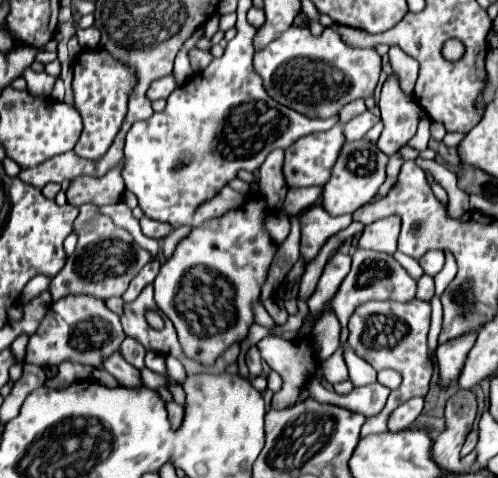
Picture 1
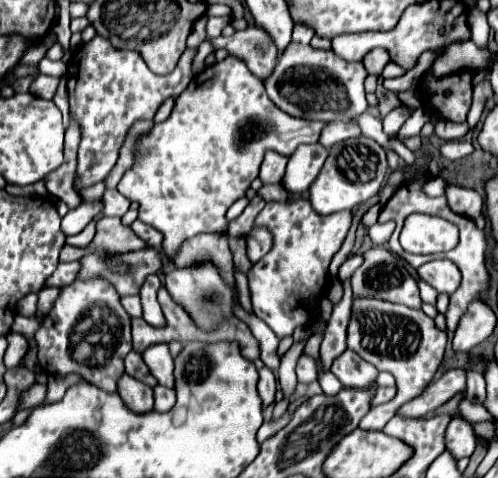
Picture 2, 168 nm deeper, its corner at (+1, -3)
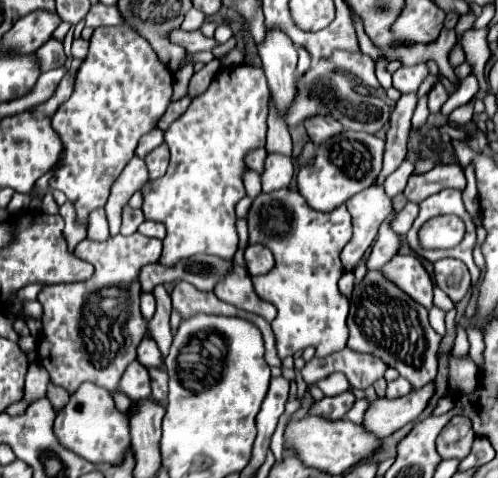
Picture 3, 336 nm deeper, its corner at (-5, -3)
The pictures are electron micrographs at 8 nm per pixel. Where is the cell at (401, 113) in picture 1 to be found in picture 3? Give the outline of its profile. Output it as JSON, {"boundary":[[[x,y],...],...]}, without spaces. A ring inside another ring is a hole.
{"boundary":[[[438,163],[436,167],[426,173],[412,173],[404,193],[412,203],[420,203],[422,199],[426,199],[442,189],[456,189],[456,191],[466,189],[466,177],[464,177],[464,171],[460,165]]]}

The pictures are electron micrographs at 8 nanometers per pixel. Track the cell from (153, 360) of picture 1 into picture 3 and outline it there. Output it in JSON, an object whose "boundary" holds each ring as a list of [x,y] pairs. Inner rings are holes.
{"boundary":[[[142,339],[142,343],[138,345],[138,361],[144,367],[160,367],[160,369],[164,369],[162,353],[160,353],[158,345],[152,339]]]}

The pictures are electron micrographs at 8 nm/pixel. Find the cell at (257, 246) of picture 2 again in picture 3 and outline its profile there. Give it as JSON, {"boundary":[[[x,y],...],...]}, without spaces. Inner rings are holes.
{"boundary":[[[260,243],[250,245],[244,251],[244,257],[246,257],[246,267],[248,267],[250,275],[262,275],[274,267],[274,257],[272,257],[270,249]]]}

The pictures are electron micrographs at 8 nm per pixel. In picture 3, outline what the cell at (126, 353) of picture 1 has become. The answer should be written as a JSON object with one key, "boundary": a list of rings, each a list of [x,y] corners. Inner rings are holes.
{"boundary":[[[138,361],[130,363],[124,377],[122,377],[122,391],[130,395],[132,401],[150,397],[150,375],[148,369],[142,367]]]}

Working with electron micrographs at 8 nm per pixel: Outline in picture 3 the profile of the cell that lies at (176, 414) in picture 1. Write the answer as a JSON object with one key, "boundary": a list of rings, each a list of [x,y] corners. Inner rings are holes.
{"boundary":[[[148,369],[152,379],[152,397],[158,403],[166,403],[168,399],[168,373],[164,369]]]}

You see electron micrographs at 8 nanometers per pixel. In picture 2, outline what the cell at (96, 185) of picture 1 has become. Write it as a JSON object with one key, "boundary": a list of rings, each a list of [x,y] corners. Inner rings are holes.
{"boundary":[[[107,189],[102,197],[102,203],[104,217],[122,217],[131,204],[117,189]]]}

